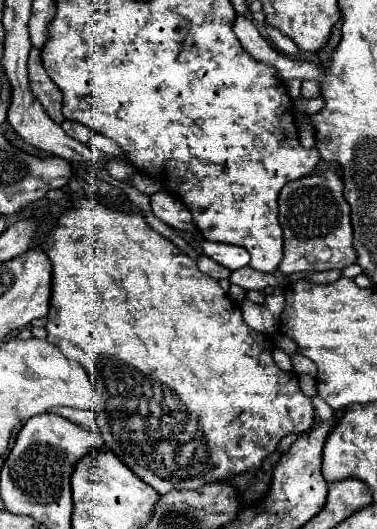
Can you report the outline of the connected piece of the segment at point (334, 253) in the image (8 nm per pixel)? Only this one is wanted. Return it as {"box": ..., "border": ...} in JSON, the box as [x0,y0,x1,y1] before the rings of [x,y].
{"box":[278,168,356,274],"border":[[[334,168],[326,172],[310,174],[300,180],[288,182],[278,198],[280,204],[280,226],[284,232],[284,256],[278,266],[282,274],[292,272],[322,272],[322,270],[342,270],[342,266],[350,266],[356,262],[356,254],[352,250],[352,226],[350,226],[350,206],[342,194],[342,180]]]}

